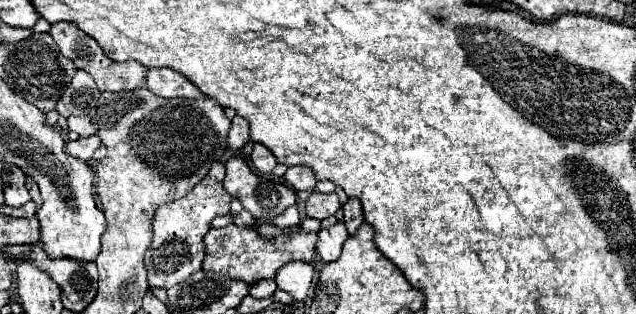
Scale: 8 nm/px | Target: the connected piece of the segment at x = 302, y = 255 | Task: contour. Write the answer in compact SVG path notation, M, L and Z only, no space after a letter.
M228 225L224 229L210 229L204 237L206 259L202 269L222 275L234 275L234 279L254 285L260 279L272 279L284 263L314 261L316 239L318 239L316 233L306 233L302 229L286 237L280 237L278 241L264 241L262 237L258 237L256 229L240 229L236 225Z

